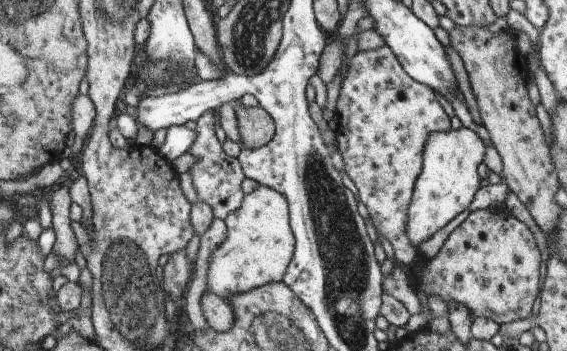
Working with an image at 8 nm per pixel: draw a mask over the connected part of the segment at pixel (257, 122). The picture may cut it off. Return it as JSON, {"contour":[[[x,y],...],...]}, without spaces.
{"contour":[[[239,101],[232,103],[237,114],[242,148],[255,150],[265,146],[275,134],[275,123],[260,106],[246,107]]]}

